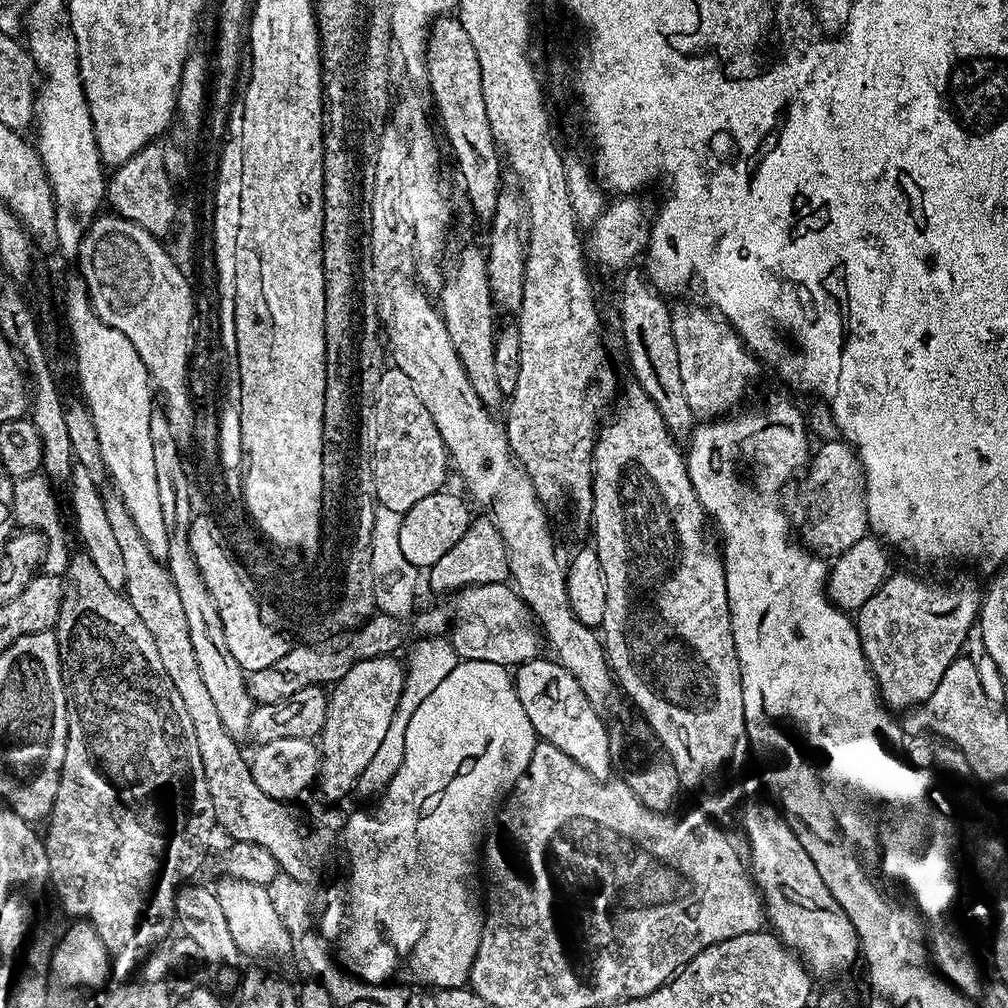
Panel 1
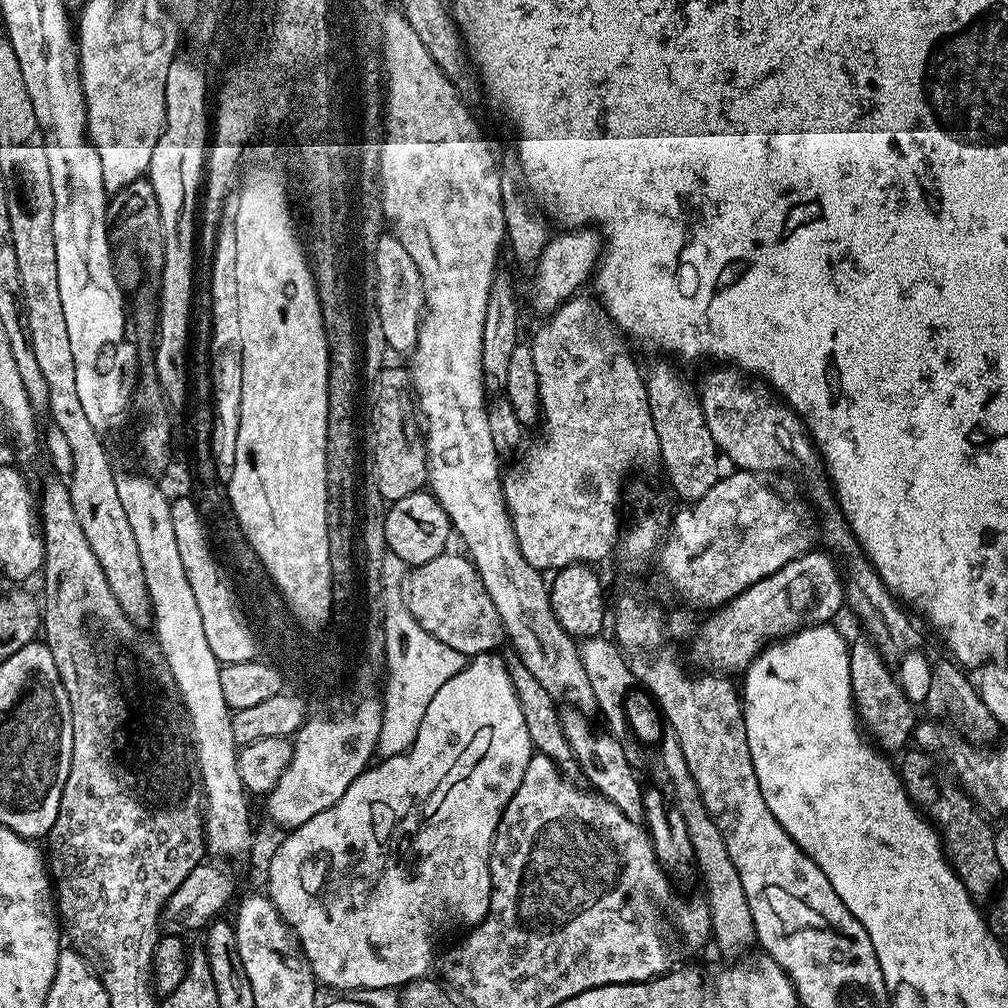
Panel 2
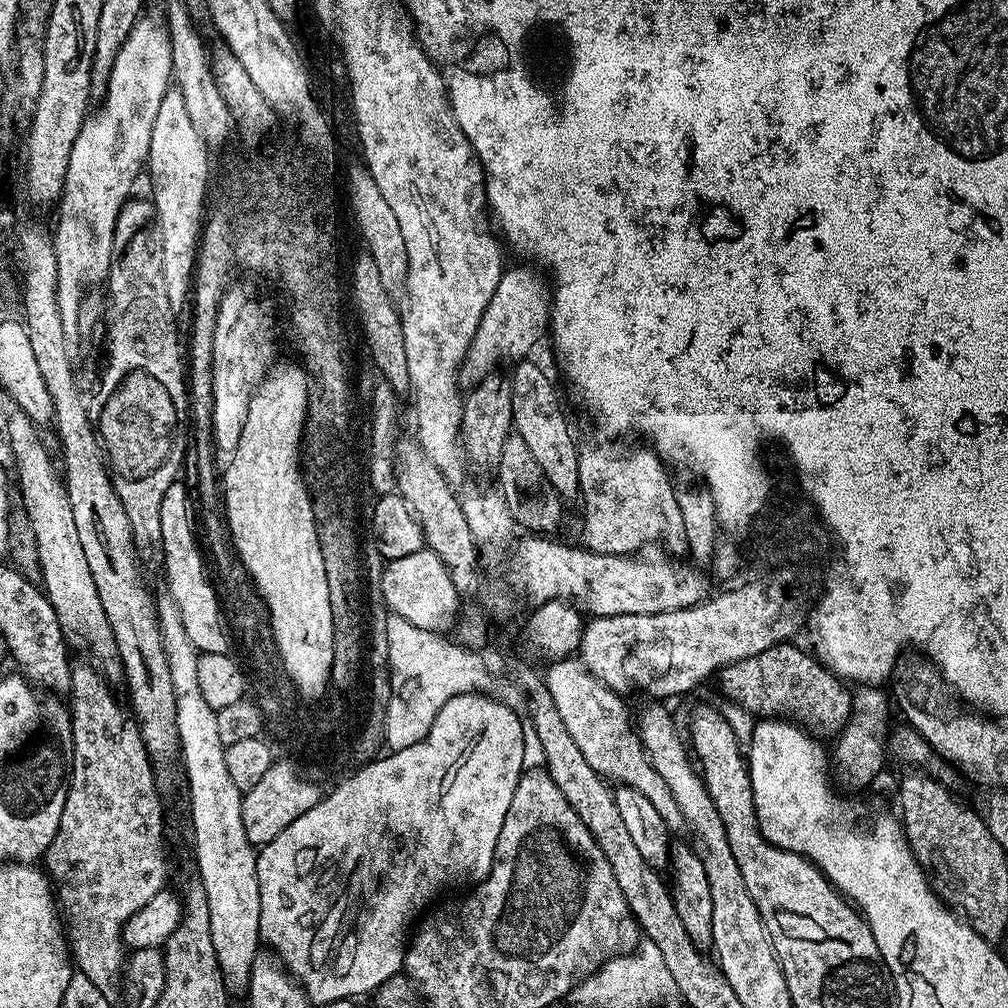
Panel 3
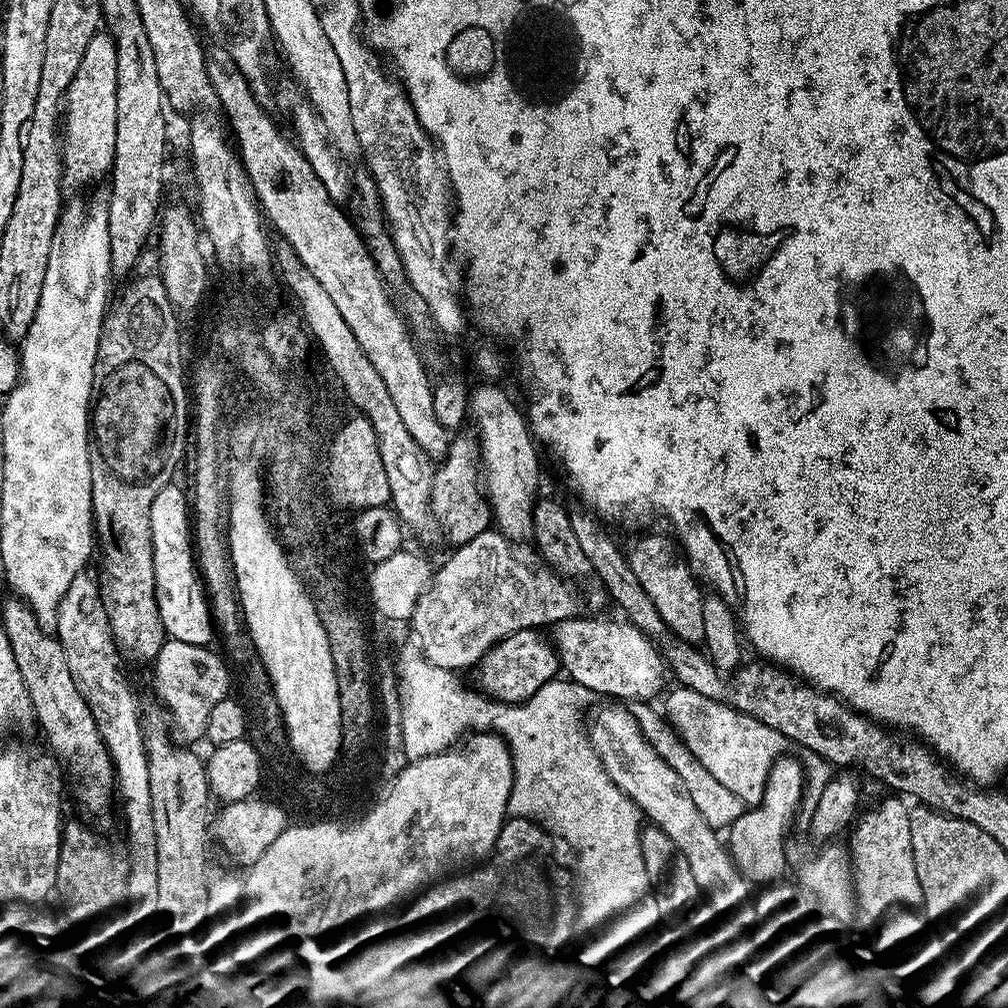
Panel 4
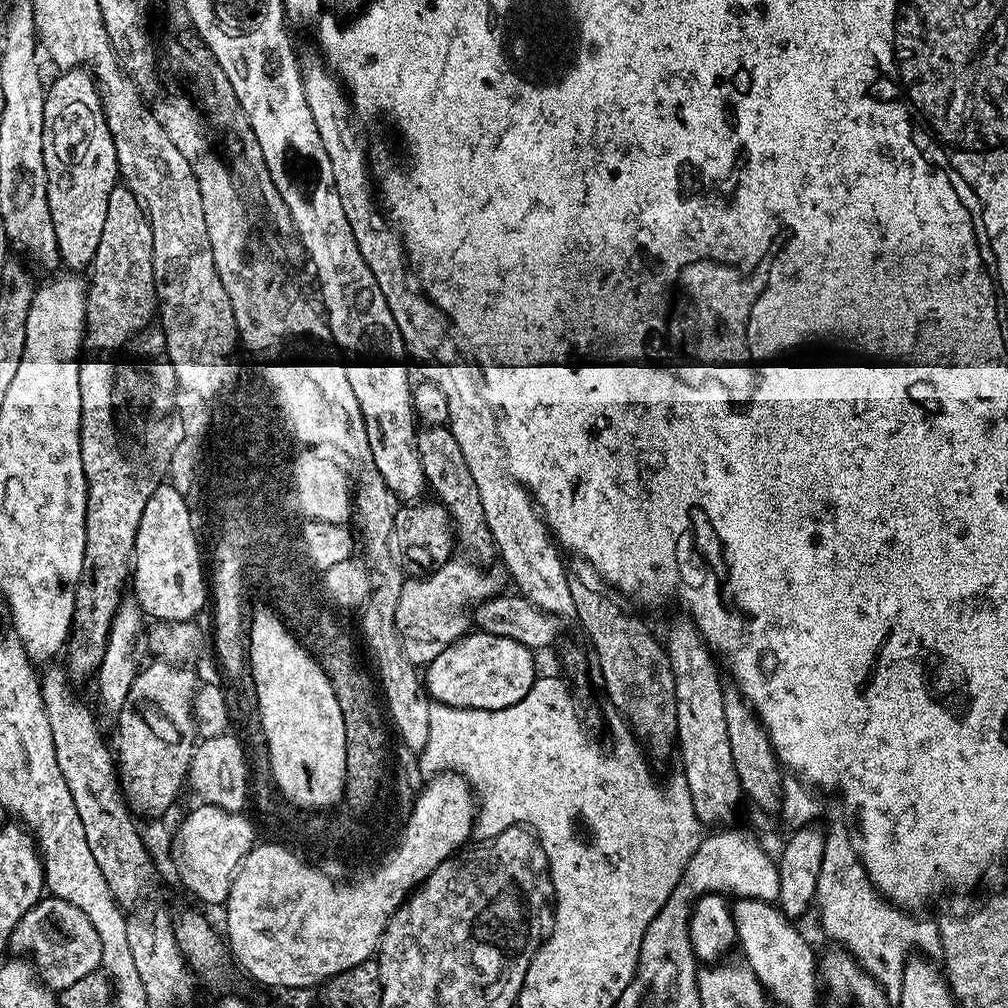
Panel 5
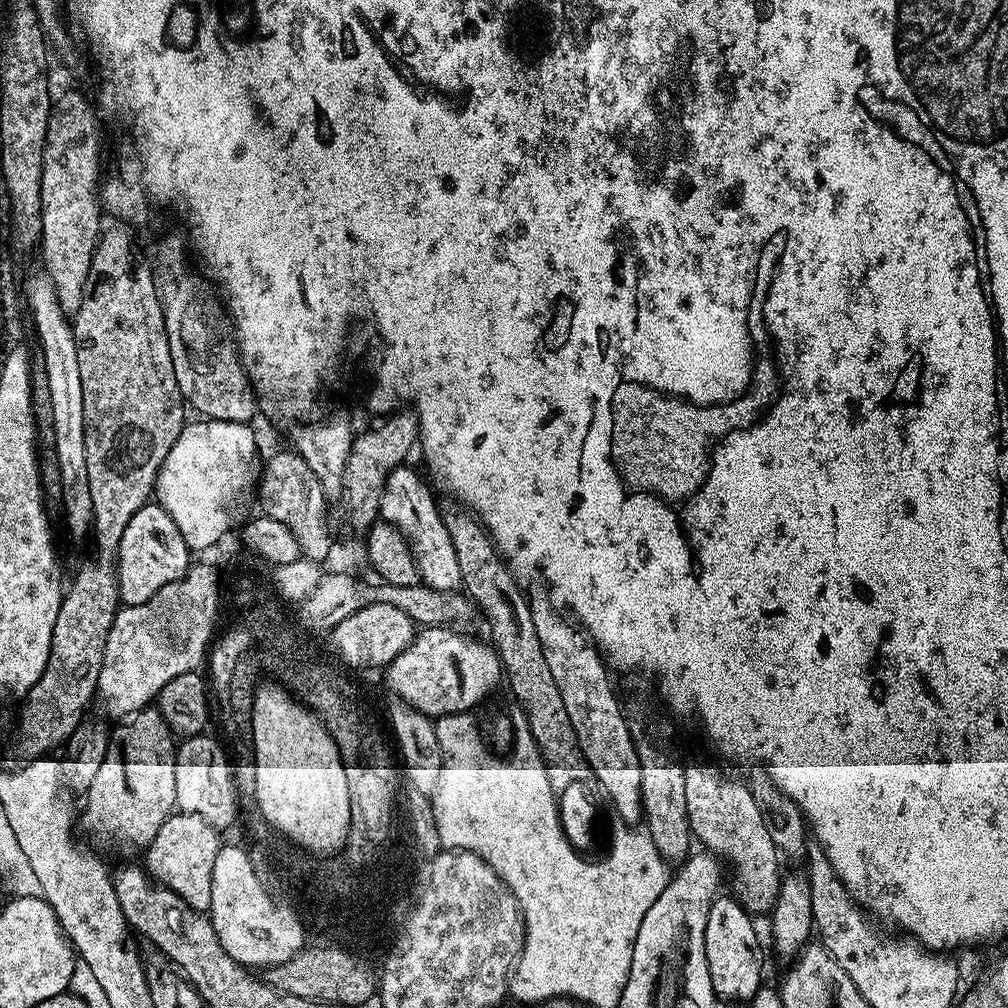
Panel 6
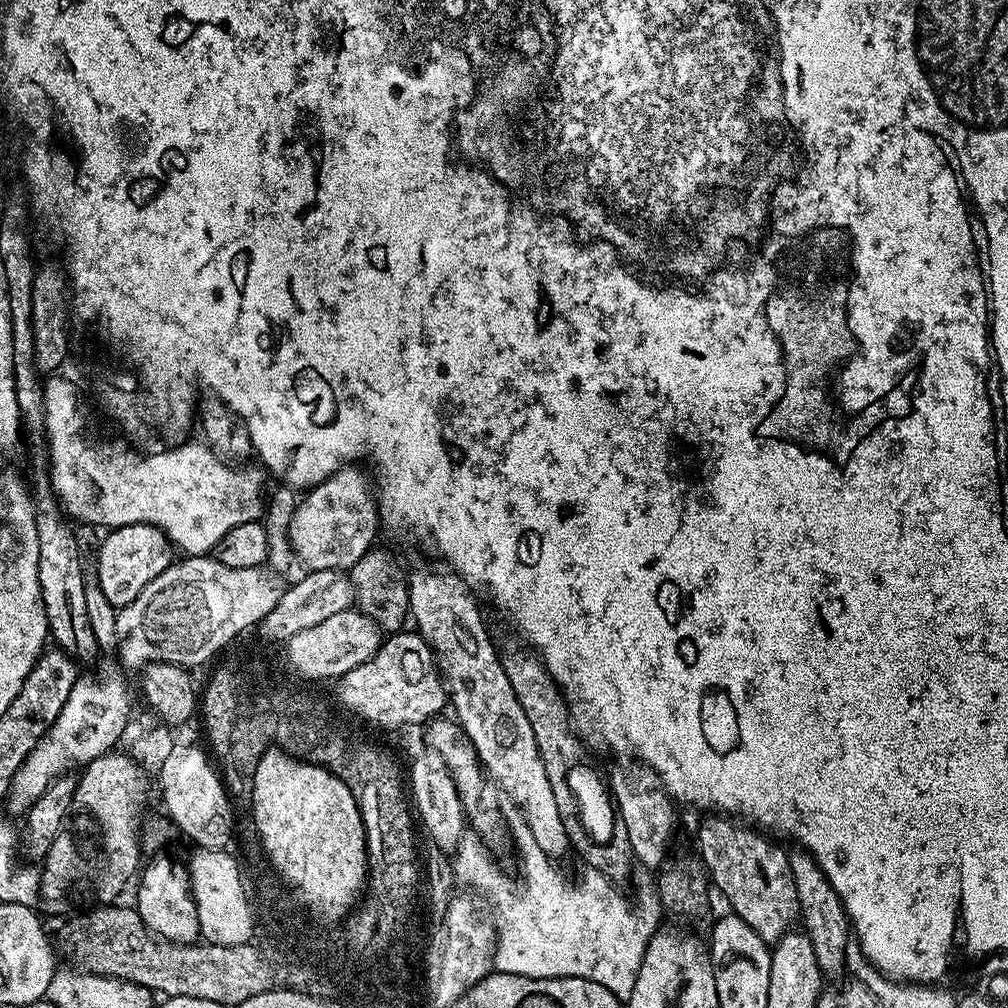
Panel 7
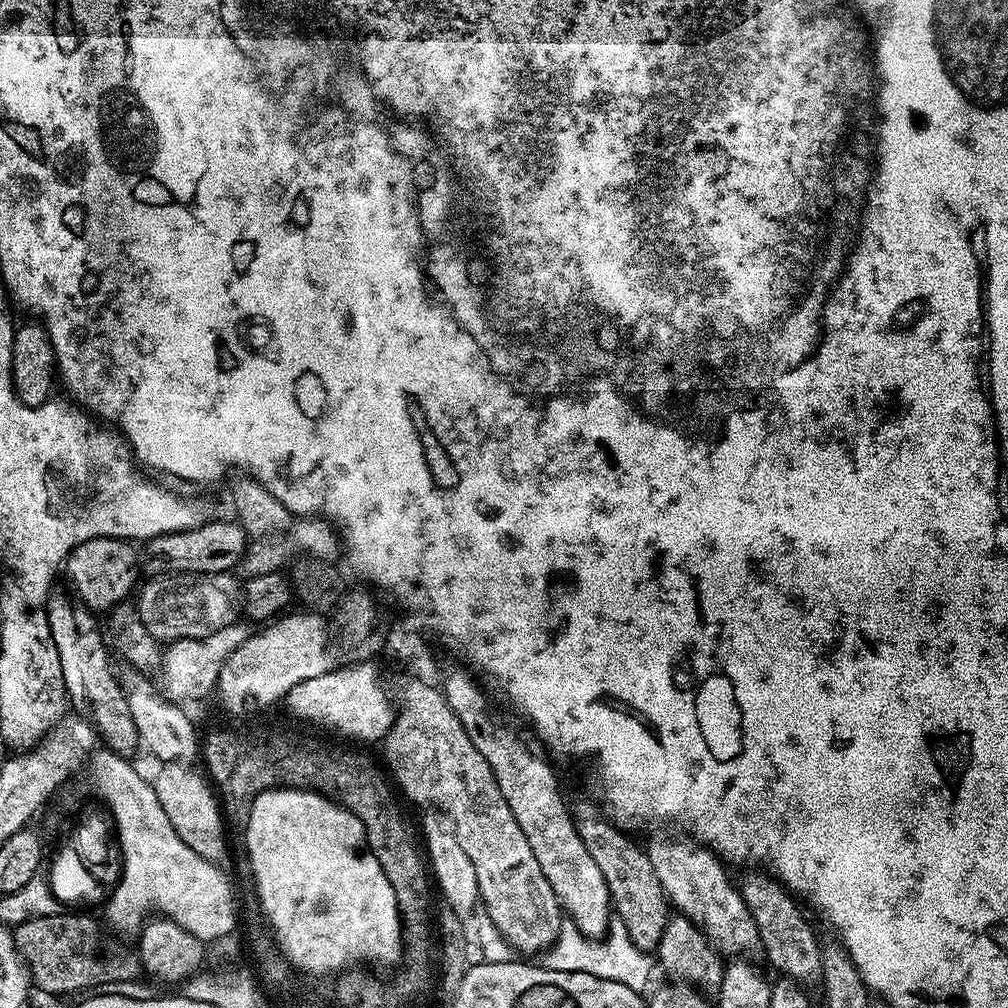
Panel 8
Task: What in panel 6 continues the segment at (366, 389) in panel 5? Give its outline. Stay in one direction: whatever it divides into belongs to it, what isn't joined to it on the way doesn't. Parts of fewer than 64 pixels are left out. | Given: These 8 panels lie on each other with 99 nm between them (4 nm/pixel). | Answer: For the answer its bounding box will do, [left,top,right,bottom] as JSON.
[379,464,462,591]

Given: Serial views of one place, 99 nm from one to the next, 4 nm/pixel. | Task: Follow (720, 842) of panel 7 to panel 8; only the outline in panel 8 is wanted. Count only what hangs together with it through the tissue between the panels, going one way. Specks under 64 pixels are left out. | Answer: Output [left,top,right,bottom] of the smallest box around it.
[738,870,822,986]

